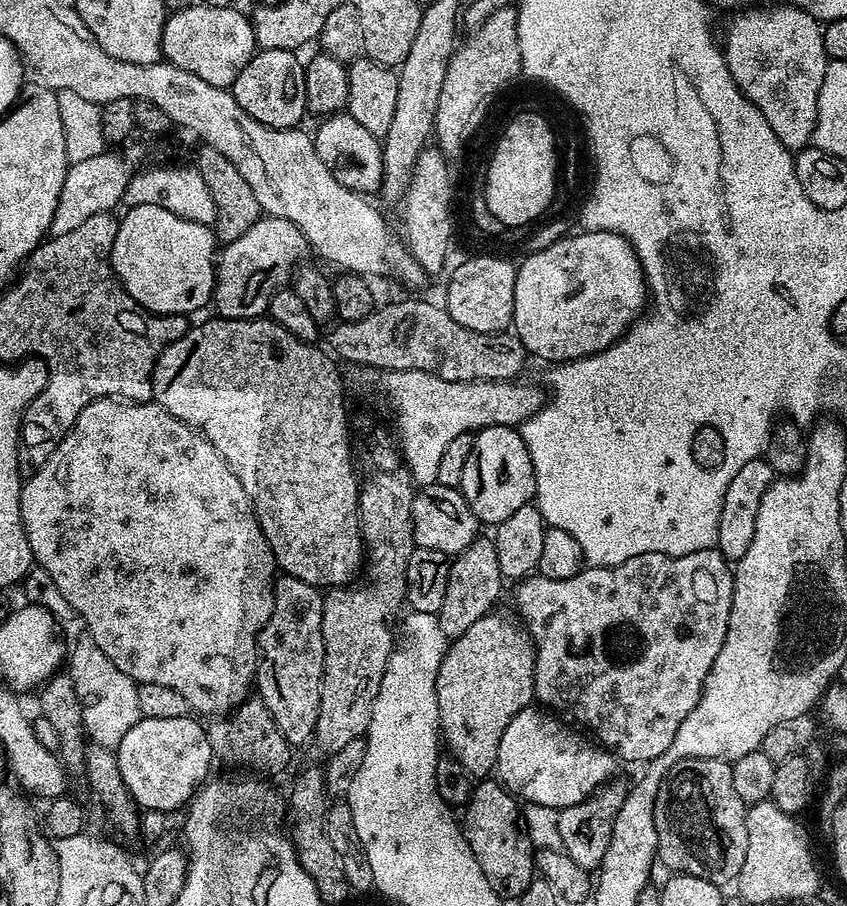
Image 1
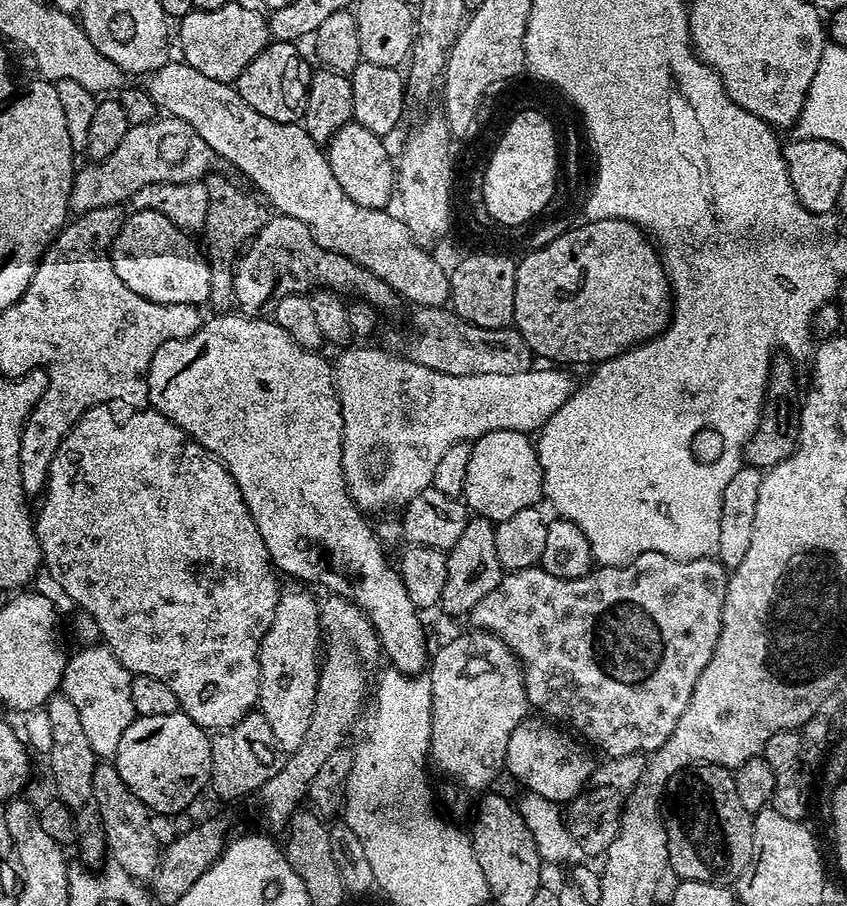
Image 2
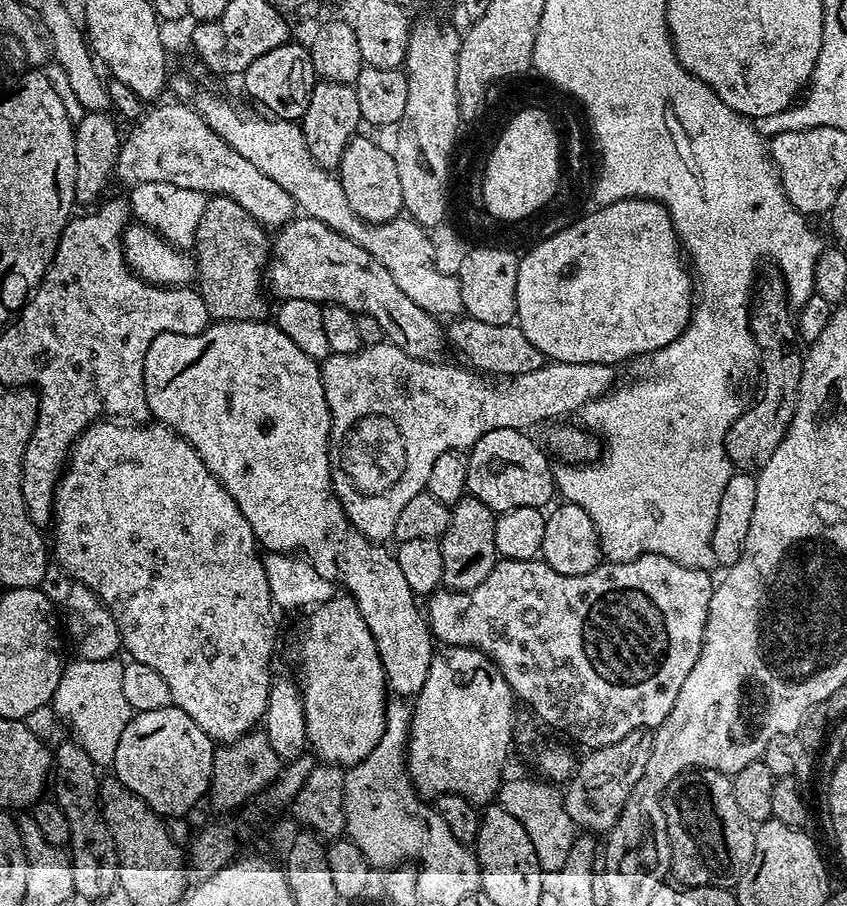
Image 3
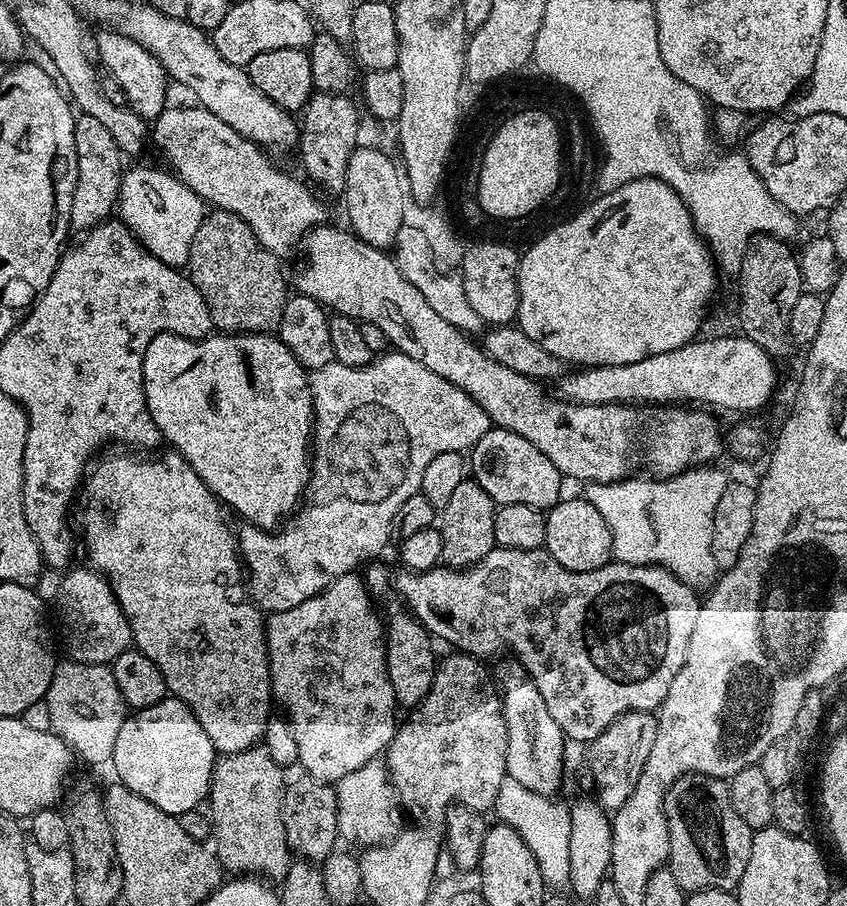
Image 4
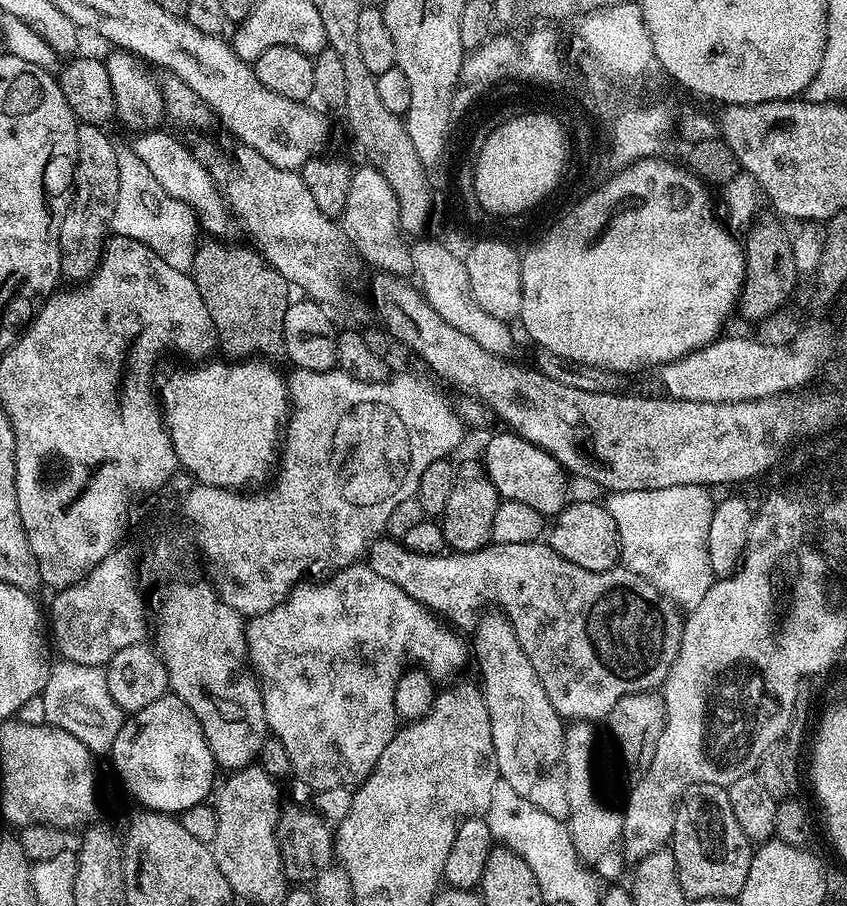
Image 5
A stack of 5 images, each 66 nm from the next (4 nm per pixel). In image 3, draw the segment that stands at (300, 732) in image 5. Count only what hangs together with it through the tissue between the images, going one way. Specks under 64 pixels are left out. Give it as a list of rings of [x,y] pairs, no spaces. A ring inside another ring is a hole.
[[[333,595],[324,604],[317,604],[307,613],[304,633],[300,636],[300,701],[306,718],[308,748],[325,764],[351,766],[362,762],[384,733],[390,692],[384,679],[384,667],[376,649],[374,638],[366,626],[366,618],[358,610],[351,596]]]

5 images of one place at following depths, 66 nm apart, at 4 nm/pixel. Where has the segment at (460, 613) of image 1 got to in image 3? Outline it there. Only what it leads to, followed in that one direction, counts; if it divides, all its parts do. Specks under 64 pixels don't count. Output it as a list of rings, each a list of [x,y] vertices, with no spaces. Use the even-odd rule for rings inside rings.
[[[471,494],[451,505],[451,510],[448,531],[439,537],[444,567],[443,587],[453,592],[469,592],[474,590],[474,586],[478,586],[478,582],[484,582],[486,574],[490,574],[490,570],[496,565],[498,557],[494,546],[494,526],[497,513]]]

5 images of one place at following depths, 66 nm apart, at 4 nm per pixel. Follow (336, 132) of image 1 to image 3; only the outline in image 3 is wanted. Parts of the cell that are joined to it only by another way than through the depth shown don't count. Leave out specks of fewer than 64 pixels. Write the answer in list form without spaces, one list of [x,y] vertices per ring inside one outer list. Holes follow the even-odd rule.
[[[364,134],[353,136],[352,141],[346,146],[338,169],[338,179],[342,190],[346,194],[346,202],[350,202],[350,210],[354,210],[354,214],[358,218],[362,218],[365,224],[385,224],[397,219],[404,212],[402,185],[398,183],[396,159],[394,159],[387,147],[384,149],[382,145],[375,144],[372,140],[367,140]]]

